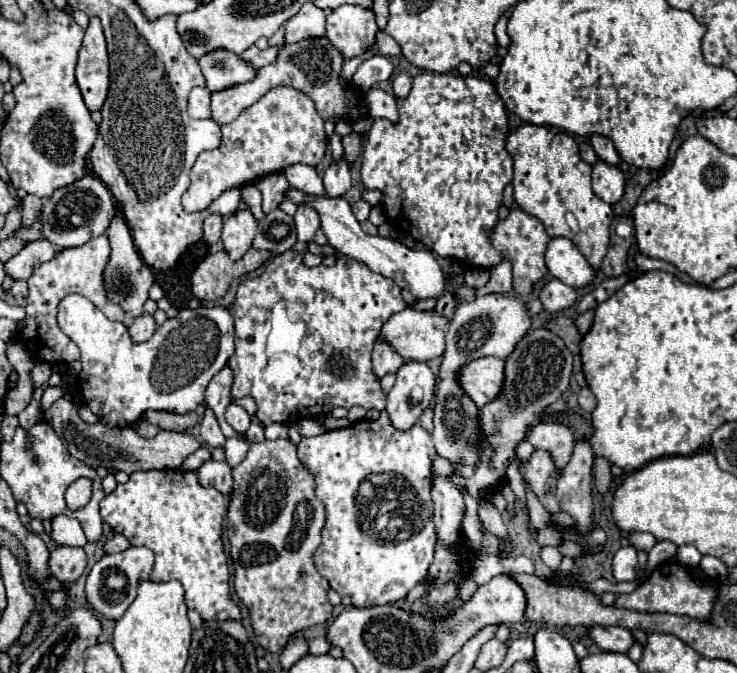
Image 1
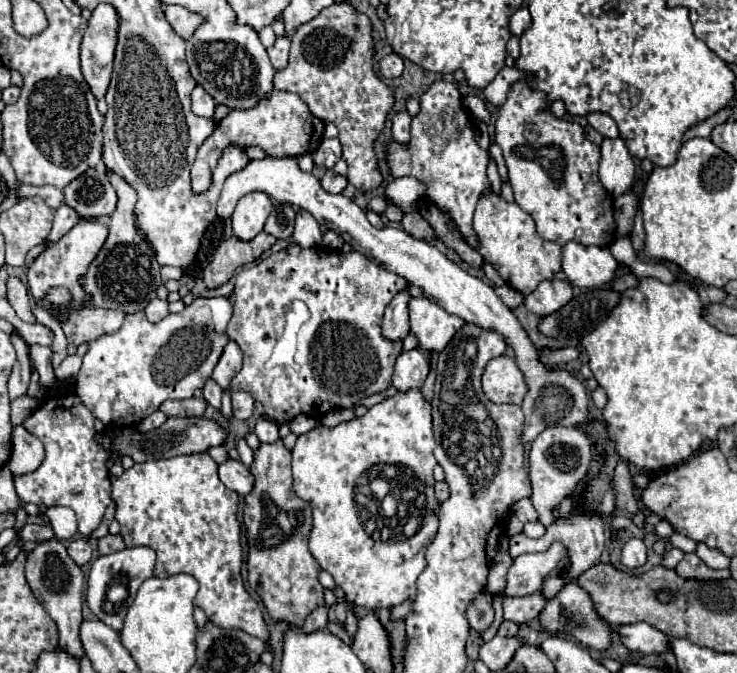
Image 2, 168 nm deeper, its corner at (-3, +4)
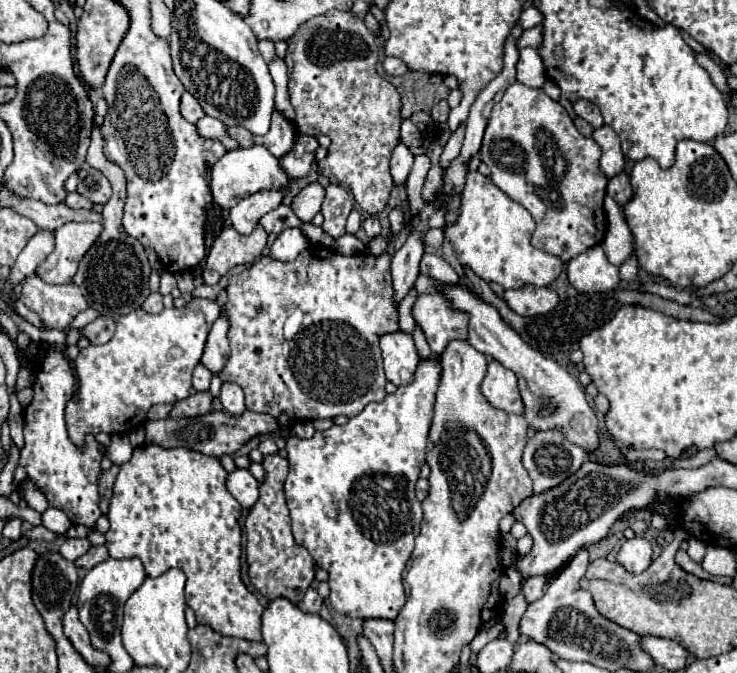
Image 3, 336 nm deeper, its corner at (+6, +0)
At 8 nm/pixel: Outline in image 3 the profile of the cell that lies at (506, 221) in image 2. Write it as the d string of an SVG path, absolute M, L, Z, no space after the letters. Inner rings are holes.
M469 171L465 191L461 193L461 211L453 225L445 225L455 257L461 265L473 269L487 283L495 281L505 289L521 289L523 285L547 287L563 271L561 259L539 251L531 245L535 221L531 213L509 195L505 195L489 177Z

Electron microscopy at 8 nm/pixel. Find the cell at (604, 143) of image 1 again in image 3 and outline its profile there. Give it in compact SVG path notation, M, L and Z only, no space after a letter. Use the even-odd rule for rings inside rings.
M577 99L577 101L573 103L573 109L575 109L575 113L577 113L579 117L583 117L585 121L589 121L595 129L603 125L601 111L599 111L599 107L597 107L595 103L591 103L591 101L587 101L587 99Z

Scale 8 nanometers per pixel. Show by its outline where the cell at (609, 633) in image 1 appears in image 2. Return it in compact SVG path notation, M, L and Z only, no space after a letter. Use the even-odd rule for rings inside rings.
M630 623L630 625L620 625L618 635L622 639L622 643L630 649L630 651L640 651L640 653L662 653L666 651L668 645L668 635L664 635L662 631L650 627L648 623Z

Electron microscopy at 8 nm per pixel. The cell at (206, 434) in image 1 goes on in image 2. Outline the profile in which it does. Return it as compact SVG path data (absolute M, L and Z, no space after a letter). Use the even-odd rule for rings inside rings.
M208 379L208 381L206 381L206 387L204 387L204 399L206 399L208 405L212 405L216 411L220 411L220 397L222 397L222 389L220 389L212 379Z

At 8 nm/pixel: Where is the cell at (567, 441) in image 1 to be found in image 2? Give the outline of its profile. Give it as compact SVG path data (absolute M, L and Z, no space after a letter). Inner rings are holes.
M548 427L544 429L530 447L528 453L530 459L530 481L532 481L532 503L534 509L538 511L538 521L544 527L550 527L556 517L554 509L562 503L562 499L576 487L578 479L586 475L592 463L592 451L590 451L590 441L584 435L584 431L576 427Z

